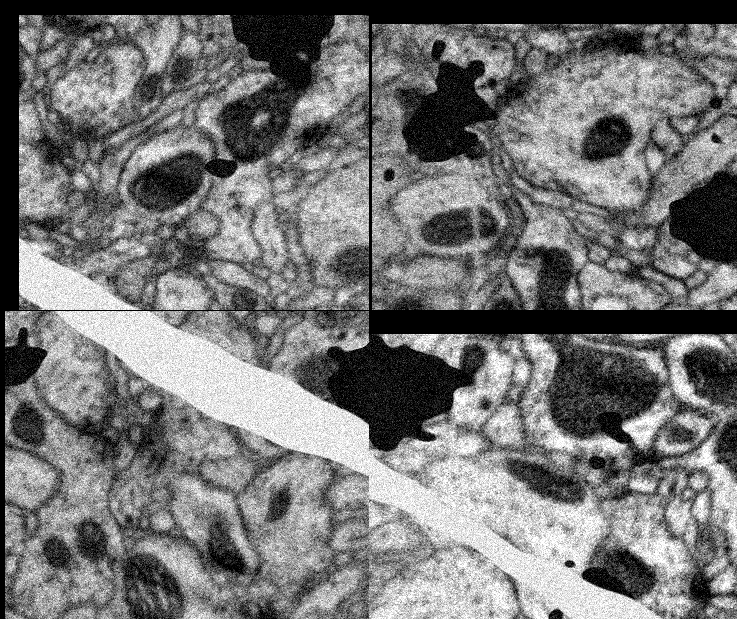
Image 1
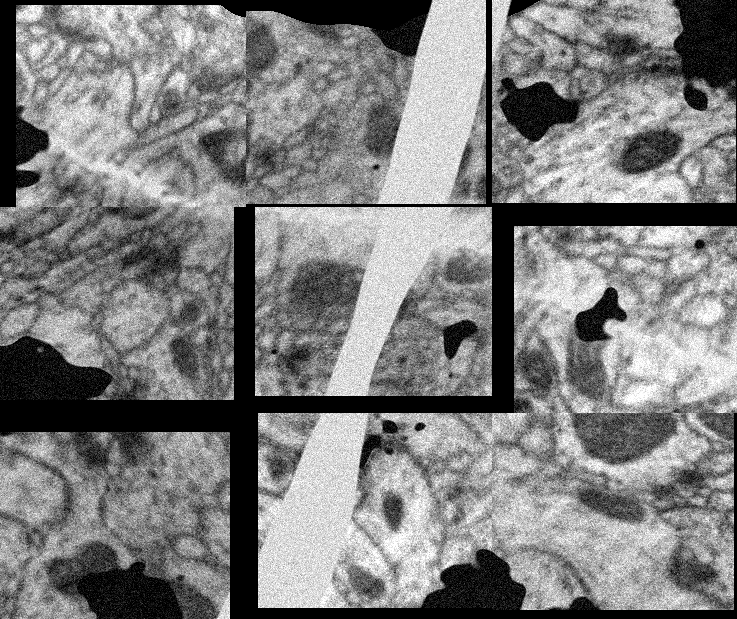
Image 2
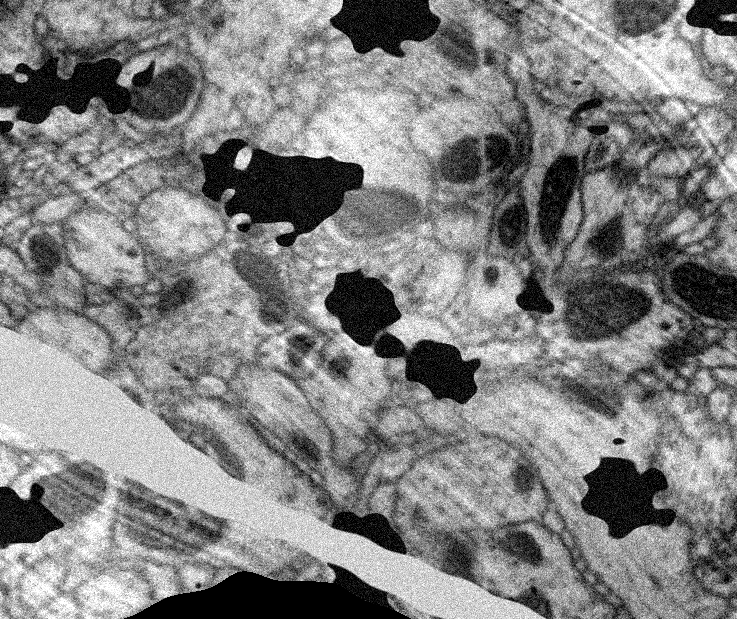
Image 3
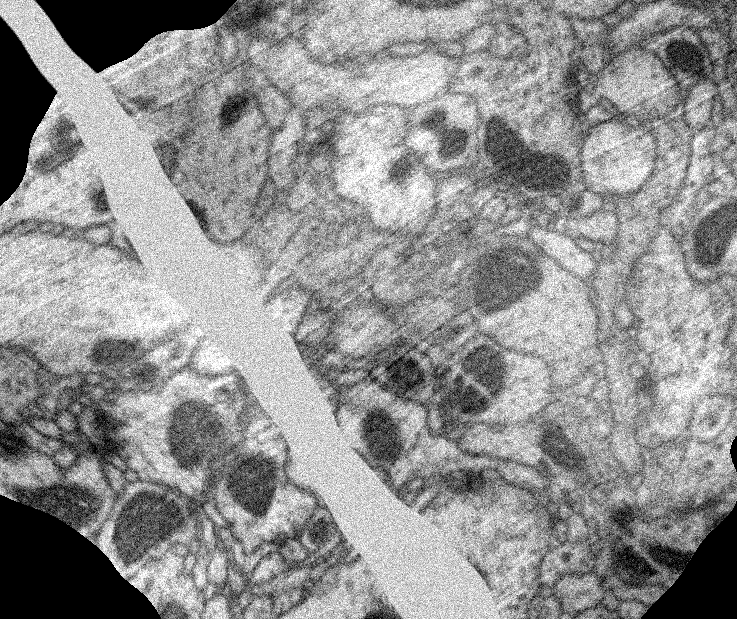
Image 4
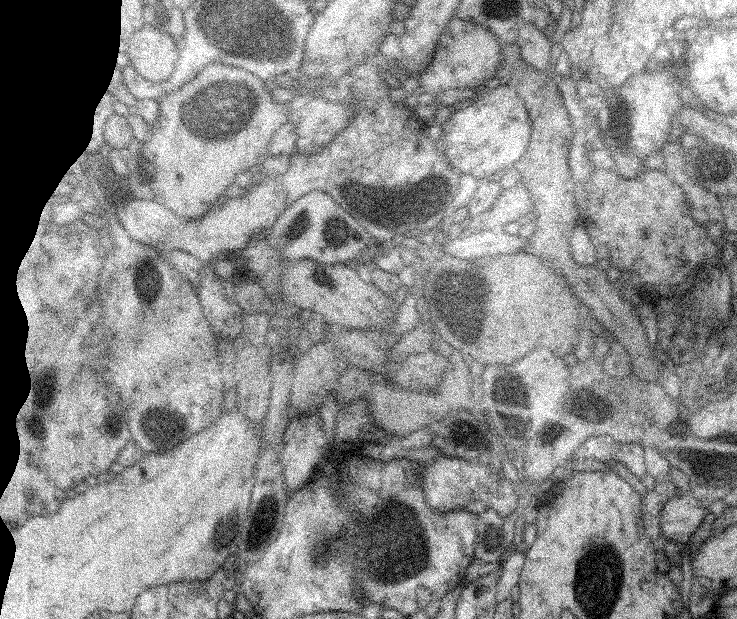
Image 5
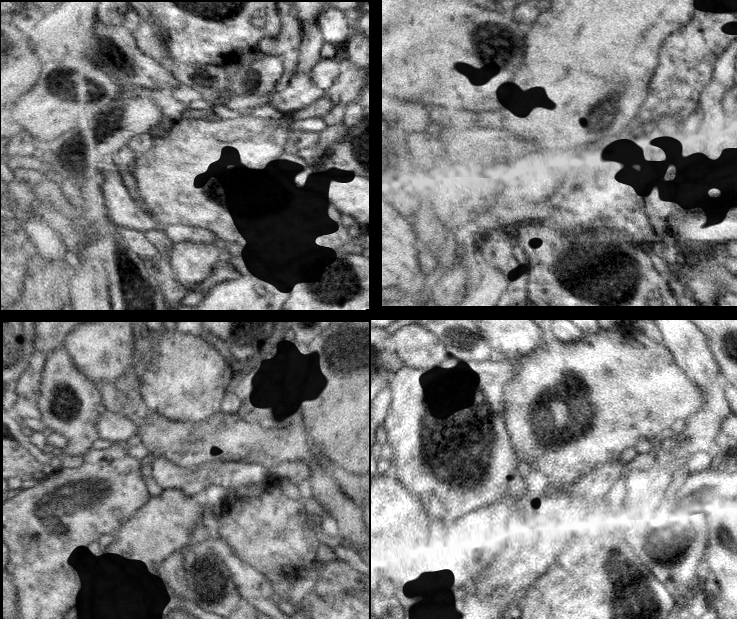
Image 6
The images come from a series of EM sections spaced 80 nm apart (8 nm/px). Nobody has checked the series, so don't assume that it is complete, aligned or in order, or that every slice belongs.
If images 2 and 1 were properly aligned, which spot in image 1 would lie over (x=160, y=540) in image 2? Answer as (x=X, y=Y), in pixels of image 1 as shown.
(x=146, y=519)

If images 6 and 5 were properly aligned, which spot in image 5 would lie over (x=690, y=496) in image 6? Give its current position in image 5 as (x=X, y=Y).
(x=286, y=232)

